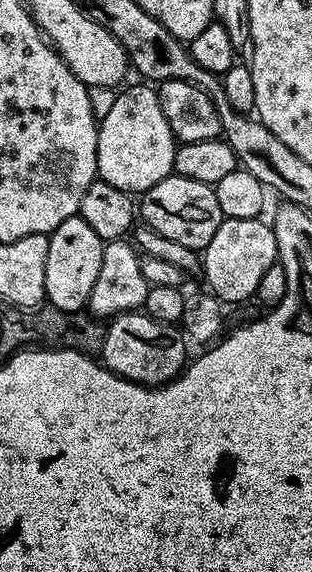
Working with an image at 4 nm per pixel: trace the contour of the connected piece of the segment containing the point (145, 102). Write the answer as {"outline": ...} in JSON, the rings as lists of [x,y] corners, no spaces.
{"outline":[[[138,83],[131,89],[118,93],[116,103],[100,119],[98,127],[98,177],[112,183],[112,187],[120,187],[131,195],[141,195],[156,187],[165,177],[174,173],[174,151],[176,138],[172,127],[168,127],[168,119],[164,119],[162,104],[158,98],[158,89],[146,83]]]}

